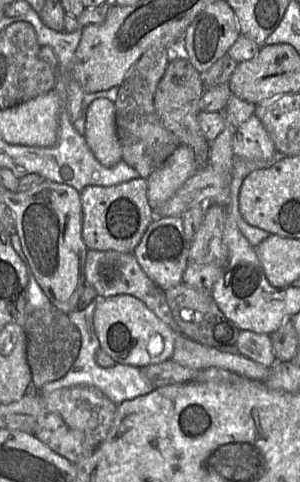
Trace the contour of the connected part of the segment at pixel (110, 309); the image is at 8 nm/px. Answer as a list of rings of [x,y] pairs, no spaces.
[[[120,294],[107,298],[96,297],[93,323],[100,349],[119,364],[143,368],[172,359],[175,337],[180,334],[174,327],[162,322],[147,306],[134,296]]]

